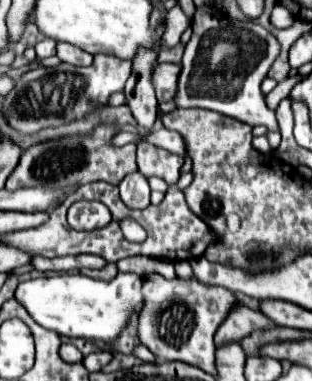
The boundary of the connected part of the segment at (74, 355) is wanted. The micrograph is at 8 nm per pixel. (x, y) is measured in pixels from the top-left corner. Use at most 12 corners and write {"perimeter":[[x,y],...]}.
{"perimeter":[[63,344],[59,354],[65,362],[79,362],[83,358],[73,344]]}

